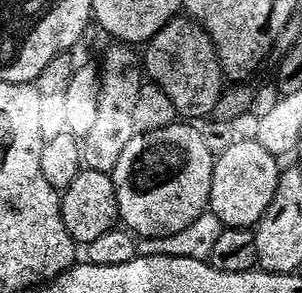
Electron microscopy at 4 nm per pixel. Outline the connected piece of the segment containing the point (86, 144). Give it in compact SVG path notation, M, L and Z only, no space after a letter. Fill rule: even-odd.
M114 42L108 47L99 61L100 92L96 104L94 127L82 139L81 163L92 171L111 173L122 148L133 137L132 102L142 81L142 68L139 55L129 45Z

